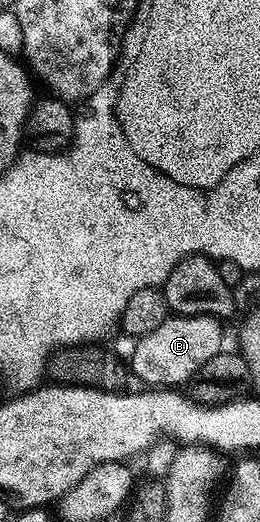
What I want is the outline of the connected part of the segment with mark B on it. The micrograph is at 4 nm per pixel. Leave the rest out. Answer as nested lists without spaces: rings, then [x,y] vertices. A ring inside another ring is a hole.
[[[171,314],[152,333],[137,336],[134,352],[128,359],[128,371],[139,379],[139,384],[150,389],[178,389],[190,378],[197,376],[203,367],[223,350],[223,324],[210,315]]]

